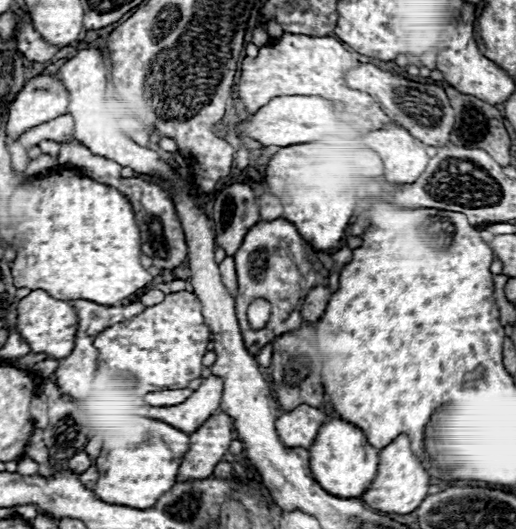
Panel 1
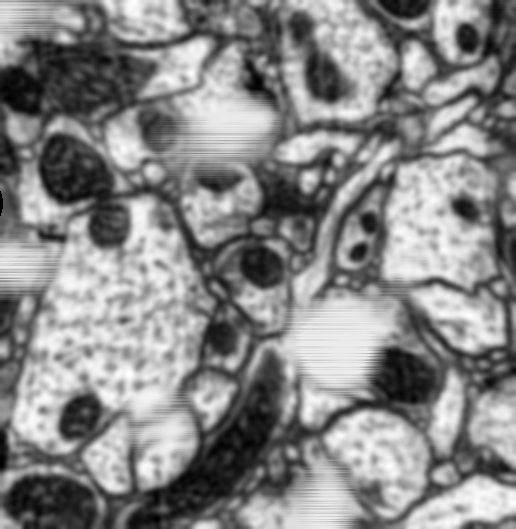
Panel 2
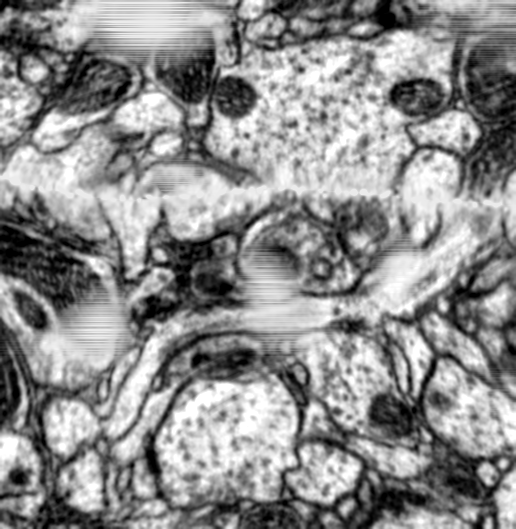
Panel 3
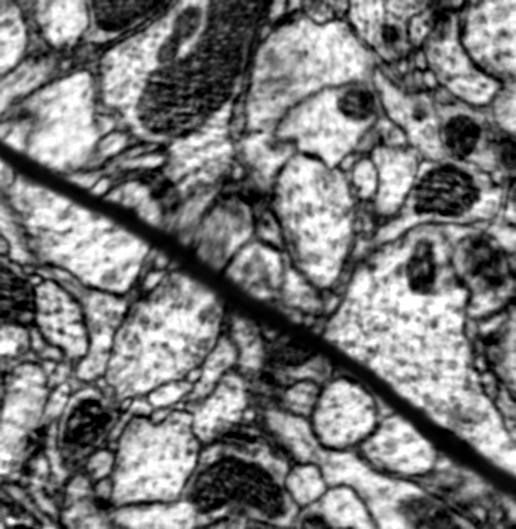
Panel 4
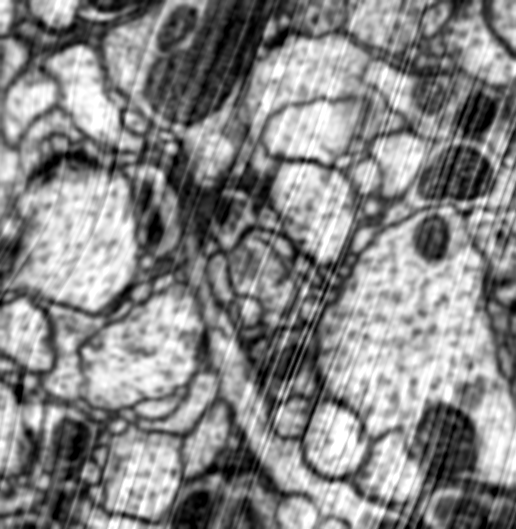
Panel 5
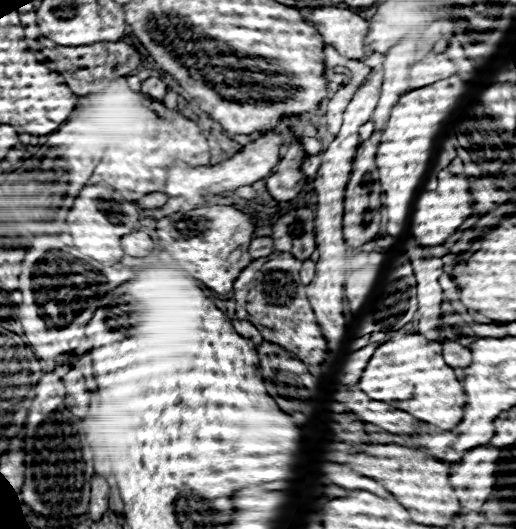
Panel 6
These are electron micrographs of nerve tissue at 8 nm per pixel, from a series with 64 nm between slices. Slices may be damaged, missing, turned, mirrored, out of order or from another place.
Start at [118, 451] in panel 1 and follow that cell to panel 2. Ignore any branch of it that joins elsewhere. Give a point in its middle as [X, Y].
[383, 454]

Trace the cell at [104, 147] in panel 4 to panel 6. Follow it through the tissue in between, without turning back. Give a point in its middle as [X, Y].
[338, 105]

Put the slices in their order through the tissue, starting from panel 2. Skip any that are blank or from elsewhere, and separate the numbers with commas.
2, 6, 3, 1, 5, 4

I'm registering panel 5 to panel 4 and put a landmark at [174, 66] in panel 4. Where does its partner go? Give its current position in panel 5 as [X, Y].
[174, 58]

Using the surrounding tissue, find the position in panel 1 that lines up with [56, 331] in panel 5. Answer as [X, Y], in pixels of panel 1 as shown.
[75, 324]

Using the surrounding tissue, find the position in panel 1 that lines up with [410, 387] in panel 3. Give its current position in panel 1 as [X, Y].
[155, 402]

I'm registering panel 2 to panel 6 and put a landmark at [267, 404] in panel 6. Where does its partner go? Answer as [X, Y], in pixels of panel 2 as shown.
[196, 346]

